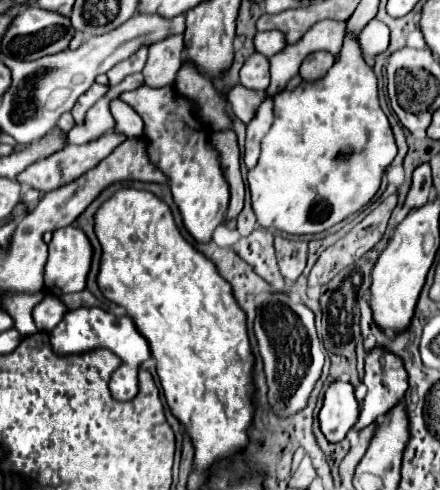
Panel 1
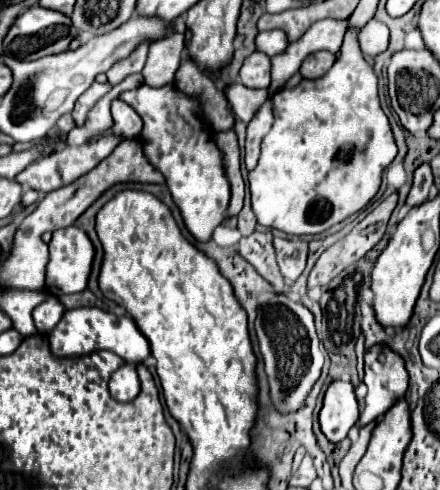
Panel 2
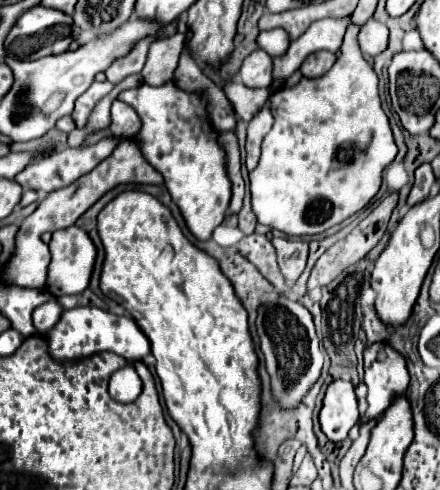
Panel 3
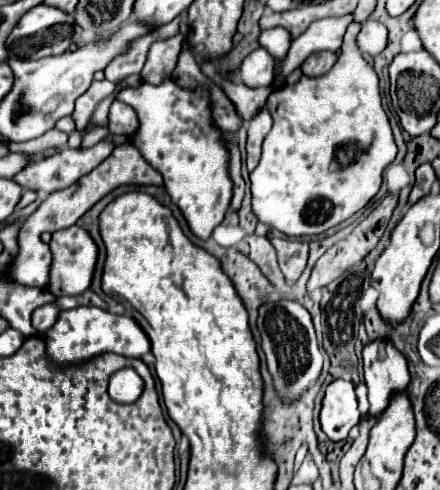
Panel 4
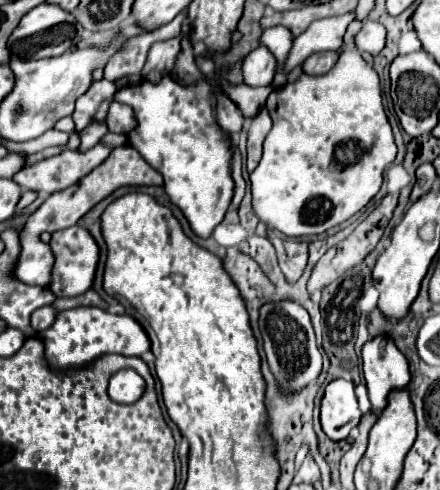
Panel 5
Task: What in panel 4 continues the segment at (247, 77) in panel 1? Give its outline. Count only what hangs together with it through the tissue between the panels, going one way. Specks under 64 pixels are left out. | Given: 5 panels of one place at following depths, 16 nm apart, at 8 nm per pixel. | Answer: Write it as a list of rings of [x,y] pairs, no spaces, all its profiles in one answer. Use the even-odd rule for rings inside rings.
[[[260,46],[244,58],[240,72],[246,86],[270,86],[274,80],[274,56]]]

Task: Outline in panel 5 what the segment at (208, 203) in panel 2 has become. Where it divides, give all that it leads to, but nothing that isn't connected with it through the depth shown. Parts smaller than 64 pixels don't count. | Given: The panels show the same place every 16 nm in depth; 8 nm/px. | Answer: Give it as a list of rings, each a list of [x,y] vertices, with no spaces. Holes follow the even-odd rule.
[[[164,76],[160,82],[148,82],[142,78],[140,84],[118,90],[114,100],[126,104],[134,110],[136,128],[126,134],[128,144],[140,152],[140,156],[164,176],[164,190],[172,204],[176,204],[184,216],[188,218],[192,230],[200,238],[208,238],[212,230],[224,220],[224,214],[234,196],[234,180],[232,180],[232,154],[234,144],[226,130],[218,124],[216,118],[216,88],[220,84],[216,80],[198,80],[192,86],[184,86],[176,82],[172,76]]]

